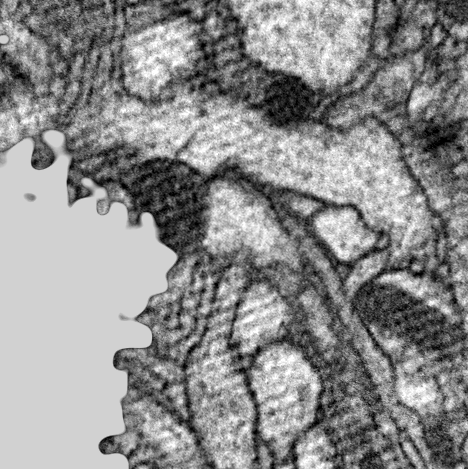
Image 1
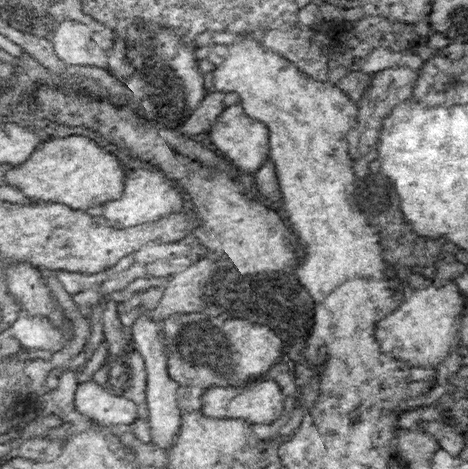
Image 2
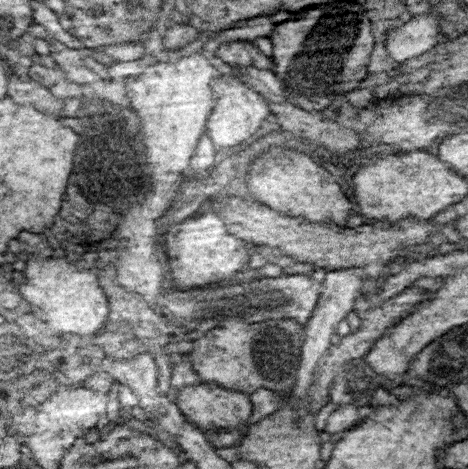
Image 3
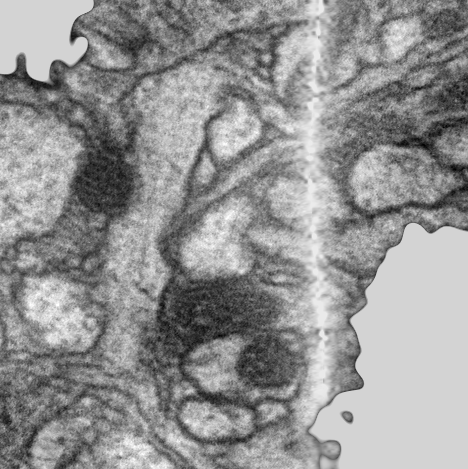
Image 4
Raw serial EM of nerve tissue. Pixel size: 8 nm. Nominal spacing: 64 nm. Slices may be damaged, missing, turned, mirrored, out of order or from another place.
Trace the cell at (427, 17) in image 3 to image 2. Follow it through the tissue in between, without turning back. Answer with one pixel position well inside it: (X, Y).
(74, 44)

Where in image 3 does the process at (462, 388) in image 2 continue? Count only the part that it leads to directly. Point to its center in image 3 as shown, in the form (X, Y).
(70, 364)

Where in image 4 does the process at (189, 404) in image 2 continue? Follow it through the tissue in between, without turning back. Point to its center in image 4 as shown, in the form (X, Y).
(269, 412)

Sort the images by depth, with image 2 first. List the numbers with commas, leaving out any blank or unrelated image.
2, 1, 4, 3

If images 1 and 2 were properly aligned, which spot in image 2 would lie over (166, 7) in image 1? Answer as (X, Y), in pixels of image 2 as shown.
(467, 314)

